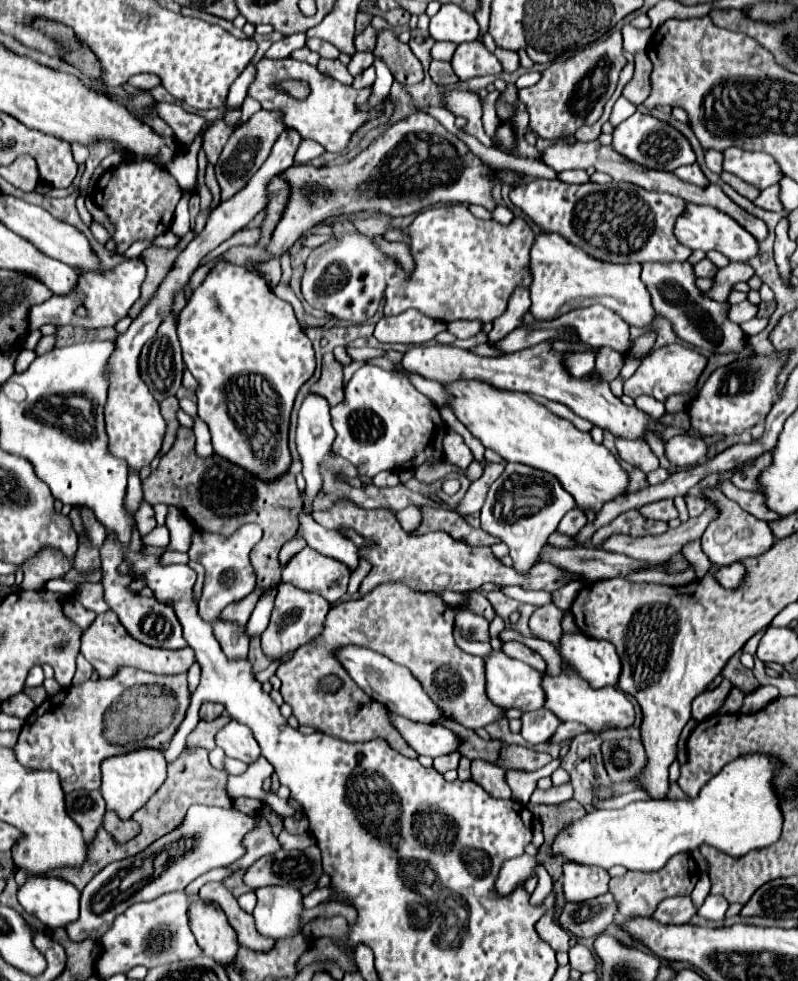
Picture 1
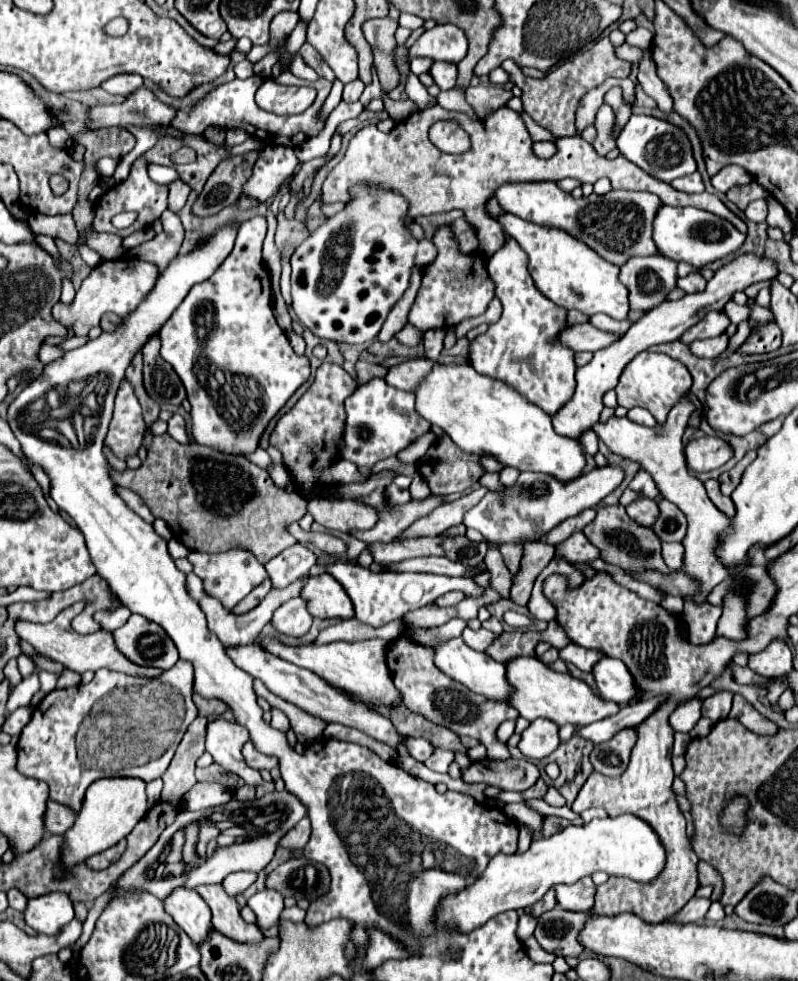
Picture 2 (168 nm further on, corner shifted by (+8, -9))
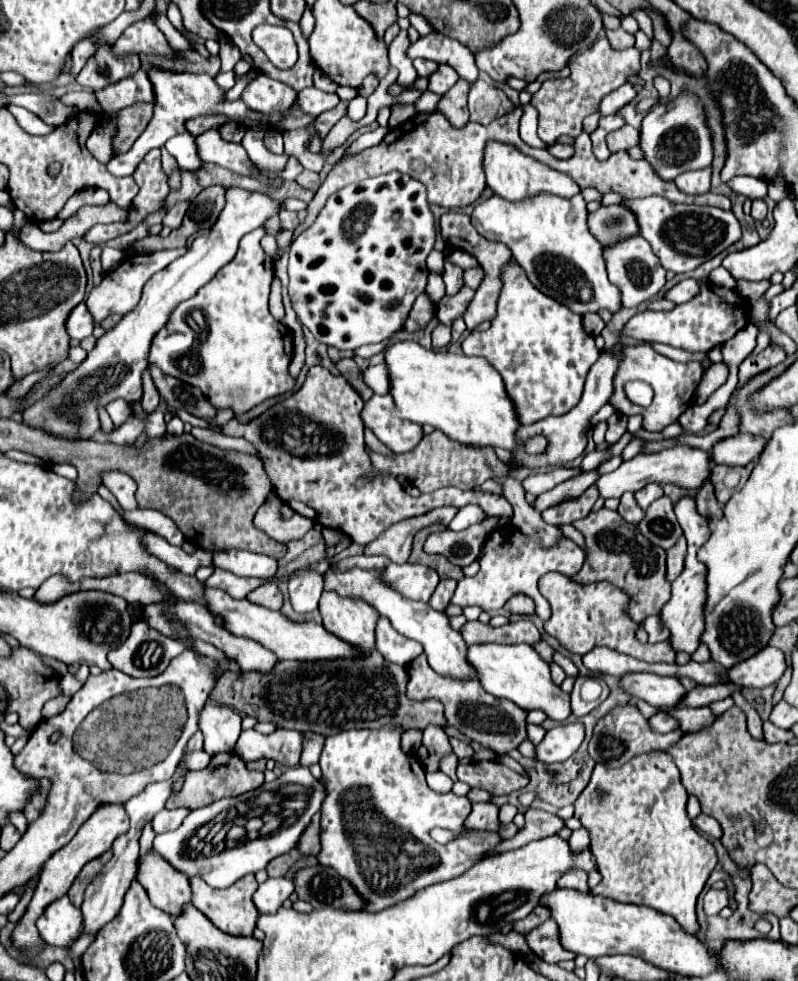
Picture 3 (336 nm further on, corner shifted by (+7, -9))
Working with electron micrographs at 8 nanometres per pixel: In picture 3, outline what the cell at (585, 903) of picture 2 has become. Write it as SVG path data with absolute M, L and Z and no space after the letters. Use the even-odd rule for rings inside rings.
M574 869L570 873L564 873L564 877L560 877L556 887L560 887L560 889L574 889L574 891L582 891L582 893L590 891L588 881L586 881L586 873L578 871L578 869Z

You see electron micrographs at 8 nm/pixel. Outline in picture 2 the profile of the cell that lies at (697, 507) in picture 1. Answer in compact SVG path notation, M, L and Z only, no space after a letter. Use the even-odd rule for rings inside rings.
M661 499L659 503L659 517L657 521L651 525L651 529L655 531L655 535L661 541L683 541L685 531L687 531L687 521L683 517L683 513L679 513L679 507L669 503L667 499Z

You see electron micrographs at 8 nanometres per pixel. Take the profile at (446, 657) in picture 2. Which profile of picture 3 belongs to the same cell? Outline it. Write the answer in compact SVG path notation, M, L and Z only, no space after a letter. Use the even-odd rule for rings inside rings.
M350 569L344 573L336 573L336 571L328 571L324 577L324 589L326 591L336 591L344 597L356 597L356 599L364 599L366 603L370 603L380 615L388 617L392 627L402 633L404 637L410 637L414 641L420 641L424 647L424 653L428 655L428 663L430 667L444 675L444 677L452 677L452 679L478 679L476 671L472 669L472 665L468 665L468 645L466 641L460 637L458 631L454 631L448 623L446 613L440 613L436 609L432 609L428 603L420 603L420 601L412 601L396 591L392 591L386 583L380 581L380 573L382 571L364 571L364 569Z

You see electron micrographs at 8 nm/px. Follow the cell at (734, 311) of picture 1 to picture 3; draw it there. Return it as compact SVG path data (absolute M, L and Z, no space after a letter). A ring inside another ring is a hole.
M702 281L702 291L688 303L676 305L672 311L644 311L636 313L618 333L618 337L632 337L638 341L658 341L684 351L706 353L714 345L722 345L734 337L748 323L748 301L736 291L716 287L710 281Z

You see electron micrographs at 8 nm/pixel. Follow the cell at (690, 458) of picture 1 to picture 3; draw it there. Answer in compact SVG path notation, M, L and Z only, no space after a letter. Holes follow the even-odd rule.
M738 433L734 437L718 441L710 449L712 463L714 465L746 465L746 463L758 459L764 445L766 445L766 441L762 437Z

